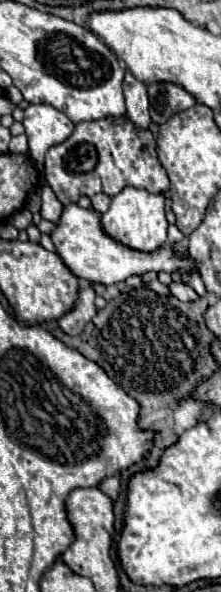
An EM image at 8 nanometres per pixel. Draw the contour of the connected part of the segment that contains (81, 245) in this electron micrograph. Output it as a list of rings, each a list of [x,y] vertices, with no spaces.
[[[69,205],[63,209],[63,215],[57,223],[57,229],[51,233],[51,239],[55,243],[55,249],[63,263],[71,269],[73,275],[87,279],[91,283],[103,283],[113,285],[119,281],[125,281],[131,275],[145,275],[149,271],[155,273],[181,273],[181,275],[197,275],[199,267],[197,261],[185,251],[181,255],[175,253],[171,245],[163,245],[161,249],[153,253],[143,253],[137,249],[131,249],[111,235],[107,235],[101,227],[101,217],[97,211],[81,209],[79,205]]]

